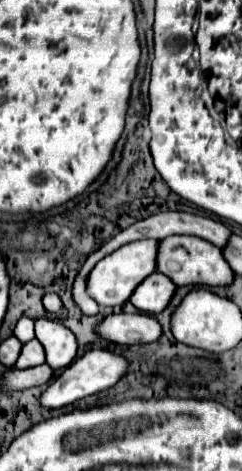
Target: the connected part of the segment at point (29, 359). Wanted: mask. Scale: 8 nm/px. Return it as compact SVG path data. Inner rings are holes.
M29 340L27 344L23 344L19 360L17 360L17 368L31 368L31 366L39 366L43 364L43 346L37 340Z

